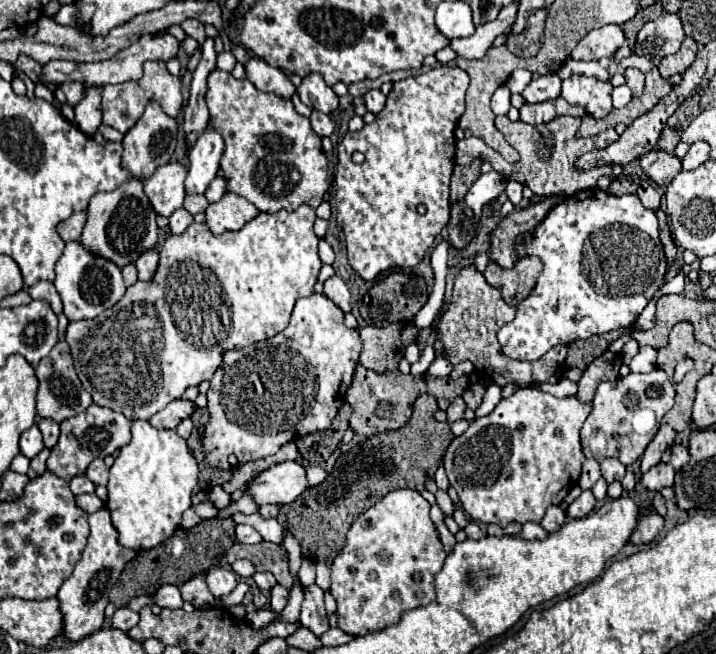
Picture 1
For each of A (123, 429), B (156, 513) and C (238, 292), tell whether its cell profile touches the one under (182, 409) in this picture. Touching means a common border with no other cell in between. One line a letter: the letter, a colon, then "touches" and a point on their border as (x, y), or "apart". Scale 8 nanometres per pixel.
A: apart
B: touches (159, 428)
C: touches (163, 407)

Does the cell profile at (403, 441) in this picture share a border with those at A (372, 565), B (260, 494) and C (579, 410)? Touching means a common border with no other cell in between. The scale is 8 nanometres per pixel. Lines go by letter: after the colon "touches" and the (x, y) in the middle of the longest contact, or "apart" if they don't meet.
A: touches (365, 511)
B: touches (294, 500)
C: touches (446, 449)

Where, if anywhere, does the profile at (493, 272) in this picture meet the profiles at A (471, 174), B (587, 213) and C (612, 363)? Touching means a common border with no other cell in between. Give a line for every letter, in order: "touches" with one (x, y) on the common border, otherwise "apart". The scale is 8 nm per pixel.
A: apart
B: touches (538, 274)
C: apart

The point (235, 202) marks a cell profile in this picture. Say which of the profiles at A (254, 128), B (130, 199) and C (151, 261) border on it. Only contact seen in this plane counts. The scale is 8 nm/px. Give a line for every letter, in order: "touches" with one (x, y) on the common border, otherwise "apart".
A: touches (245, 198)
B: apart
C: apart

